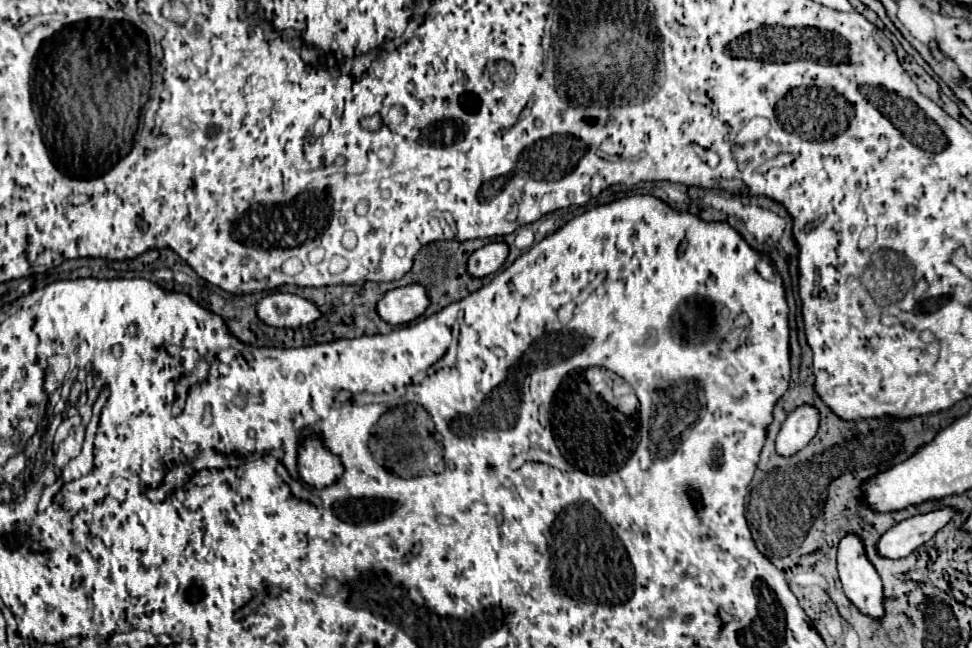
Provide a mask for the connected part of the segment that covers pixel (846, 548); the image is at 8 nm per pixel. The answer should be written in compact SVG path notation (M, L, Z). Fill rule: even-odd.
M846 536L838 548L838 574L846 598L872 620L884 618L882 582L868 562L858 536Z

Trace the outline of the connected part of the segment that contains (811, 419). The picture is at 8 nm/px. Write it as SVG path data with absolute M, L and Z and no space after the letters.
M800 406L788 414L776 436L776 452L780 456L794 456L816 434L818 412L812 406Z

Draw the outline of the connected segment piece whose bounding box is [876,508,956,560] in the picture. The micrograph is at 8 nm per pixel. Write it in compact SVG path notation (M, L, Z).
M952 508L934 510L928 514L918 514L914 518L902 520L884 532L876 544L876 552L882 558L898 560L912 554L918 546L928 542L948 520L952 520L956 512Z

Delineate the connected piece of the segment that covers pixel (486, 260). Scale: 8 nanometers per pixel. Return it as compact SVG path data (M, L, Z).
M494 242L494 244L486 244L480 250L472 252L472 256L468 258L468 274L474 278L484 278L492 272L496 272L504 260L508 256L508 246L502 242Z

